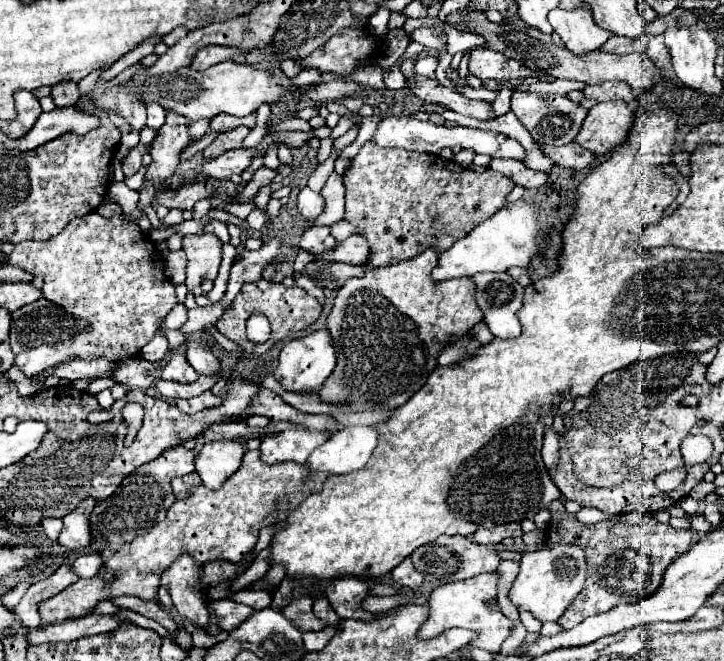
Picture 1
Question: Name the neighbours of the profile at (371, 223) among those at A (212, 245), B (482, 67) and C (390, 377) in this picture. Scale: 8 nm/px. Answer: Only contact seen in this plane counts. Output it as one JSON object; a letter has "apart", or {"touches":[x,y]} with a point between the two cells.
{"A":"apart","B":"apart","C":{"touches":[408,258]}}

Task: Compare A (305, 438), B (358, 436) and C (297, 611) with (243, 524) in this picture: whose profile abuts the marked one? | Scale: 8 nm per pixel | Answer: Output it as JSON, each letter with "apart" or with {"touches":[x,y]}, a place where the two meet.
{"A":{"touches":[278,462]},"B":{"touches":[316,471]},"C":"apart"}

